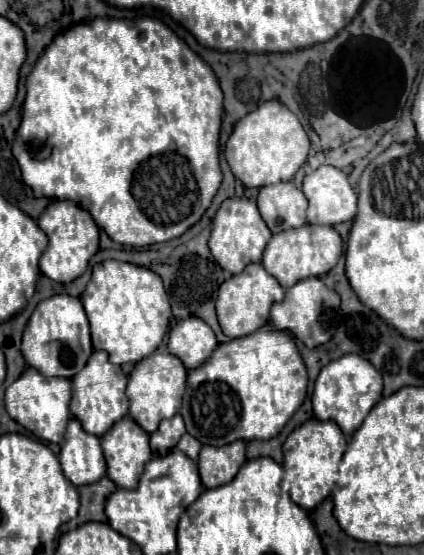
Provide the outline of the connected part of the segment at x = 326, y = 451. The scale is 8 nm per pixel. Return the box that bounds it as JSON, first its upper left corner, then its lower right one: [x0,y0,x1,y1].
[282,418,346,510]

